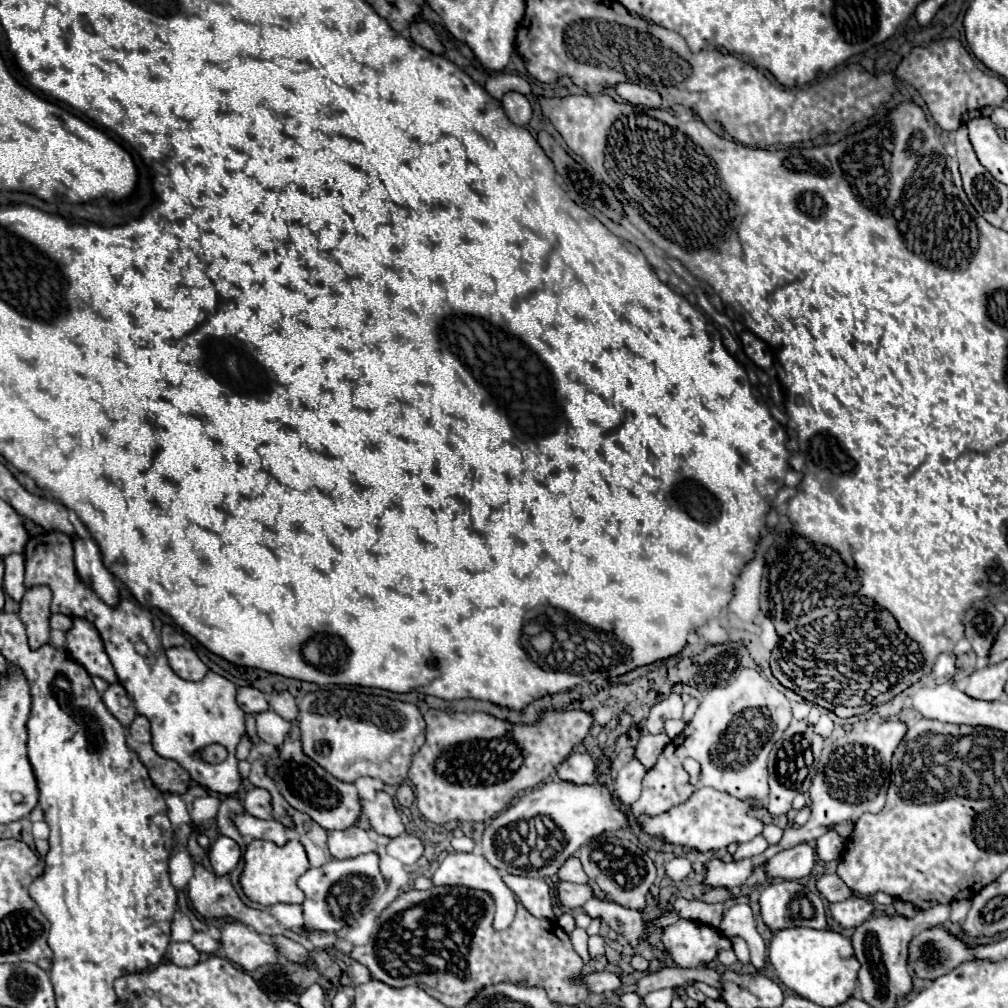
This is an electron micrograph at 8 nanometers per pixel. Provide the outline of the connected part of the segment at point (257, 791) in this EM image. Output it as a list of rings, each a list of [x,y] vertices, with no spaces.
[[[252,788],[244,796],[244,810],[254,818],[270,818],[272,806],[270,806],[270,794],[262,788]]]

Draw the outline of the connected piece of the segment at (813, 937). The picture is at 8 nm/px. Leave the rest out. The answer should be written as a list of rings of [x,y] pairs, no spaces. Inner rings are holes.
[[[786,928],[786,930],[778,930],[772,936],[768,948],[768,962],[776,968],[778,978],[798,996],[818,1006],[836,1006],[844,1004],[844,1000],[850,1000],[854,996],[860,970],[860,962],[852,952],[850,938],[846,938],[836,930],[810,930],[810,928]],[[788,952],[790,952],[790,964],[788,964]]]

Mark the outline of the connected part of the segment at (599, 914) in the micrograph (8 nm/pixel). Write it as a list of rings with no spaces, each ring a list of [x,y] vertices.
[[[590,898],[582,906],[582,910],[592,918],[606,920],[606,924],[614,928],[620,936],[624,936],[632,948],[638,948],[640,942],[648,938],[650,928],[666,928],[668,924],[676,924],[676,920],[680,920],[674,910],[666,910],[658,918],[646,920],[636,910],[630,910],[612,902],[600,902],[596,898]]]

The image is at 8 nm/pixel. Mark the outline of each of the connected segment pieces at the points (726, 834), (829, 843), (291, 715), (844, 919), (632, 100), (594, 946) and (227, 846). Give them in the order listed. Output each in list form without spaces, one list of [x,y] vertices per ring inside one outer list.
[[[700,788],[690,796],[690,800],[686,804],[674,806],[672,810],[660,814],[656,818],[640,816],[636,822],[652,838],[662,838],[668,844],[696,848],[700,852],[726,848],[732,842],[734,844],[750,842],[754,836],[760,836],[765,827],[760,818],[746,812],[742,802],[738,802],[734,796],[730,796],[726,792],[718,792],[714,788]]]
[[[826,832],[824,836],[820,836],[816,840],[816,854],[822,862],[832,862],[832,860],[840,860],[844,852],[844,840],[834,832]]]
[[[274,692],[270,694],[270,700],[268,700],[270,708],[280,714],[284,720],[288,722],[294,722],[298,718],[298,708],[296,708],[296,700],[290,692]]]
[[[856,894],[842,902],[830,904],[832,920],[836,924],[840,924],[842,928],[856,928],[856,926],[864,924],[864,920],[870,920],[874,916],[874,912],[876,912],[876,906]]]
[[[624,82],[624,84],[616,84],[614,90],[624,102],[632,106],[642,106],[642,108],[660,108],[662,106],[660,96],[650,88],[642,88],[638,84]]]
[[[590,936],[588,938],[588,950],[590,950],[590,958],[592,960],[600,960],[604,956],[604,938],[602,936]]]
[[[218,838],[210,848],[210,864],[216,876],[226,876],[240,860],[240,846],[230,838]]]

